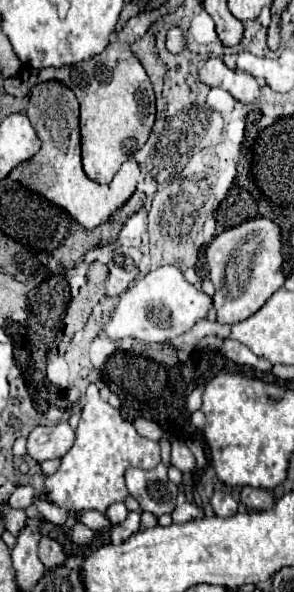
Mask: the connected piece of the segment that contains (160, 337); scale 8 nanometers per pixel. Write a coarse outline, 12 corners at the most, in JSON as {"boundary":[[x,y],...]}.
{"boundary":[[178,267],[120,295],[102,325],[112,341],[166,343],[204,319],[212,299]]}

